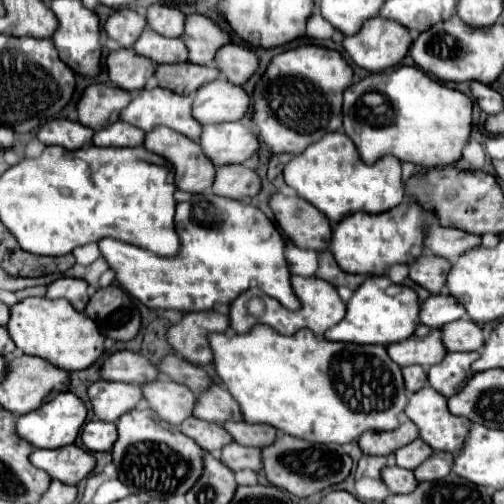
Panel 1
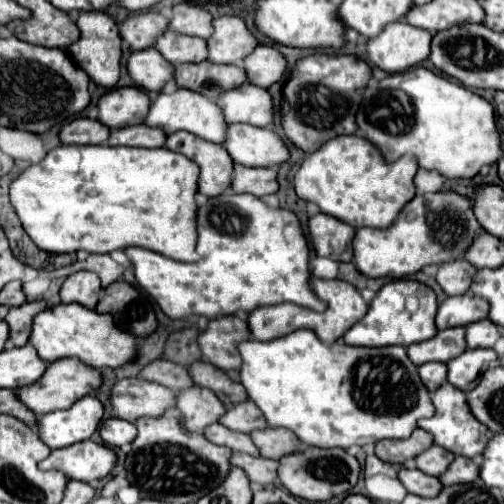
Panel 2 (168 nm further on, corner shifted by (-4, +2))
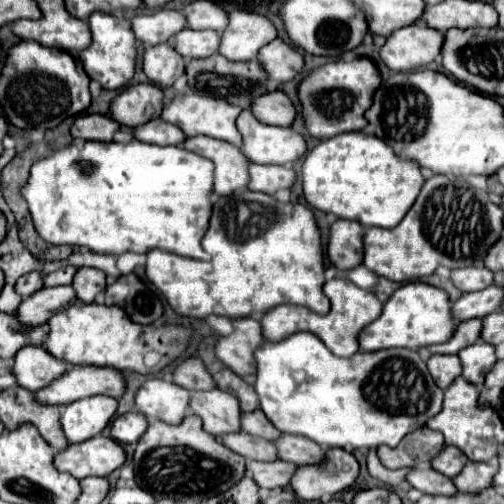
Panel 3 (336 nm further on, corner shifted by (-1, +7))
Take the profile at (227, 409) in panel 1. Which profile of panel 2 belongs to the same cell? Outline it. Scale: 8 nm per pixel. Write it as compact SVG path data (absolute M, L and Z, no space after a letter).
M244 401L240 405L230 407L226 415L220 419L220 423L238 433L252 433L256 429L268 427L268 423L264 421L264 415L252 401Z

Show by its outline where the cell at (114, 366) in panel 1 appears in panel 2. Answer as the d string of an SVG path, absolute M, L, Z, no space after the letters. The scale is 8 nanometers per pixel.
M158 359L158 361L150 363L148 367L142 369L140 375L148 381L156 381L156 383L160 383L164 387L170 387L170 389L176 389L176 391L188 389L188 387L194 385L192 377L188 377L186 367L176 365L172 361L164 361L164 359Z

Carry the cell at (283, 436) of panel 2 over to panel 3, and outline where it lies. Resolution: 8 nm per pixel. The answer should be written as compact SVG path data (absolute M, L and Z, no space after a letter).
M283 434L273 444L277 448L277 456L281 460L293 462L295 466L313 464L313 460L321 460L321 456L325 454L325 450L319 444L315 444L313 440L307 440L305 436L297 436L297 434Z

